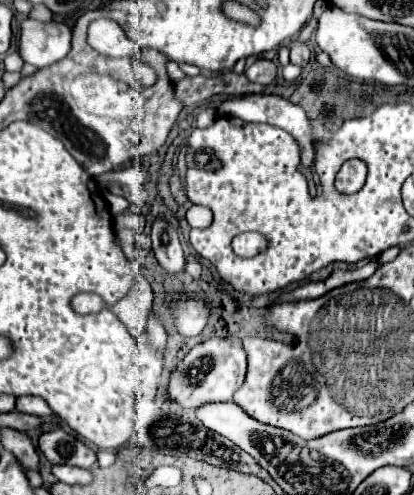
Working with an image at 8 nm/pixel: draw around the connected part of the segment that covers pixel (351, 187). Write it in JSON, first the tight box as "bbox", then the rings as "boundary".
{"bbox":[334,159,366,195],"boundary":[[[350,159],[338,171],[334,187],[340,193],[352,195],[352,193],[358,193],[362,189],[364,181],[366,181],[366,167],[364,167],[364,163],[358,161],[358,159]]]}

